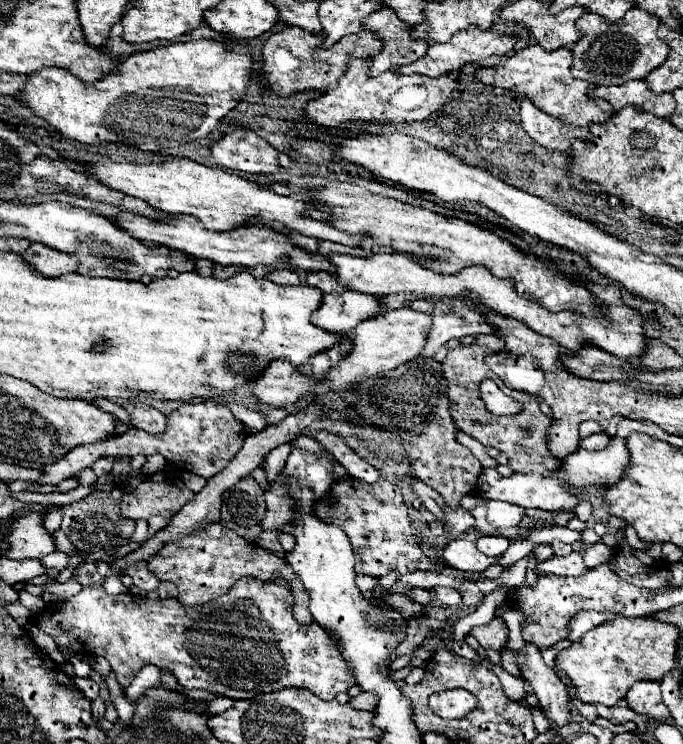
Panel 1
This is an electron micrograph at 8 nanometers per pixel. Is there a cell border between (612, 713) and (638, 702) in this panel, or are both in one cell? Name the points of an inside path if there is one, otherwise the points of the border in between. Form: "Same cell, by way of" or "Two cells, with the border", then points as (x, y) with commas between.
Two cells, with the border (625, 699), (627, 706), (633, 712), (649, 717), (653, 723)

